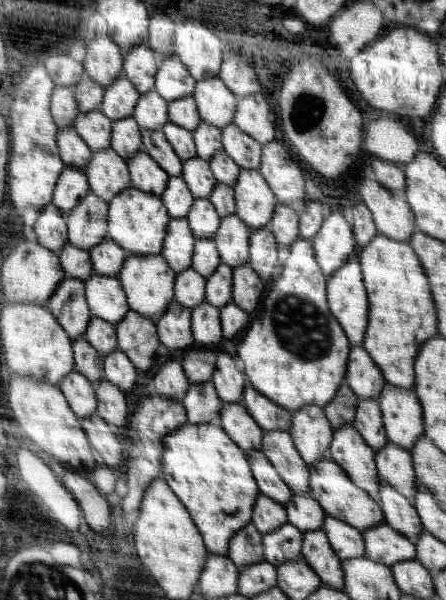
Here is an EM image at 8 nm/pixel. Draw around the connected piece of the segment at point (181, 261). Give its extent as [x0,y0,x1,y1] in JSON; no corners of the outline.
[160,217,195,274]

